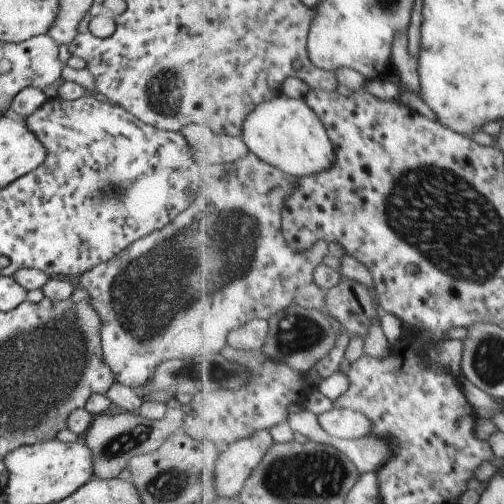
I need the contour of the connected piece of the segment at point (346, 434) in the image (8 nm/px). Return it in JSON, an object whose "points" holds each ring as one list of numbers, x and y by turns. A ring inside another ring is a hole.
{"points":[[334,409,319,416,322,426,335,437,356,440,372,435,374,422,368,414,352,409]]}

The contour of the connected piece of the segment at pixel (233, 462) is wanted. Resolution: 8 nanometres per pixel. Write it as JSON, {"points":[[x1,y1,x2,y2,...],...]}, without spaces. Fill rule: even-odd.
{"points":[[260,430,250,438,231,444,219,460,218,479,222,499,242,494,250,476,275,444,270,430]]}

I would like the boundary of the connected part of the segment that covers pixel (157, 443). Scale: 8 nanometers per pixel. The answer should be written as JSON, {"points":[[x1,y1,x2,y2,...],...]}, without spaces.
{"points":[[183,400,176,405,170,405,160,420,150,420,141,416,139,412,128,411,116,415,111,413,96,415,90,428,81,438,81,441,88,446,88,450,92,451,92,466,94,466,92,476,100,478,100,480,118,477,122,470,128,468,128,462,134,456,144,456,144,454,158,450,165,438,182,430,185,421,183,407]]}

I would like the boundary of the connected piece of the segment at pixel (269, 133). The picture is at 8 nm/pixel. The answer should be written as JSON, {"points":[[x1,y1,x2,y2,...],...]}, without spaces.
{"points":[[281,93,278,98,264,102,245,122,243,138,250,152,299,178,328,170,338,160,331,132,320,114,308,104,306,96,296,99]]}

